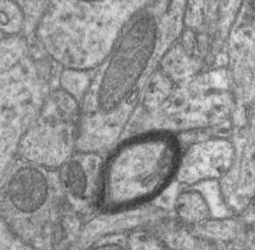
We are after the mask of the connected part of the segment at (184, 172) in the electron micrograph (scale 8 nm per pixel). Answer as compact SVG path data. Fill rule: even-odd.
M210 138L207 141L192 144L186 150L179 150L179 158L172 176L182 185L192 185L206 179L219 180L232 166L235 149L229 139Z

